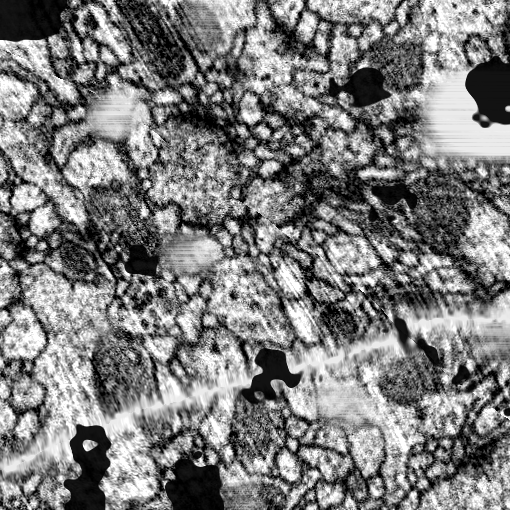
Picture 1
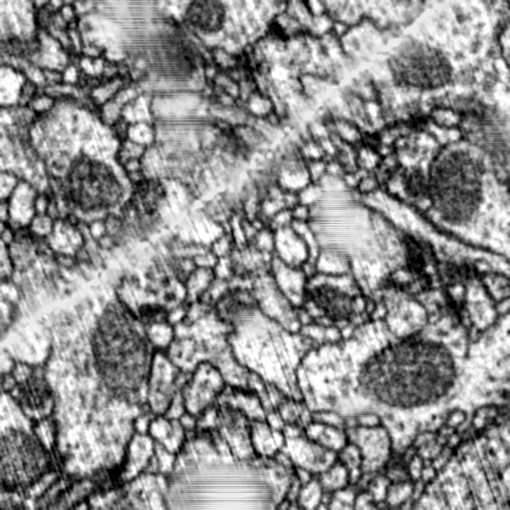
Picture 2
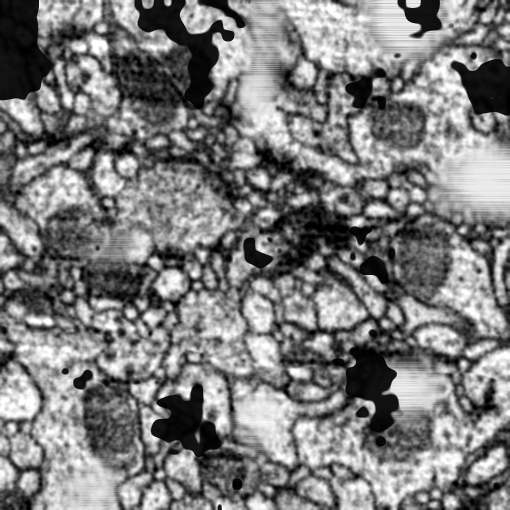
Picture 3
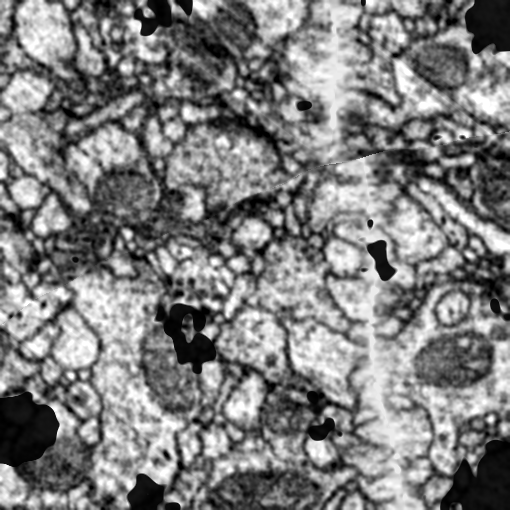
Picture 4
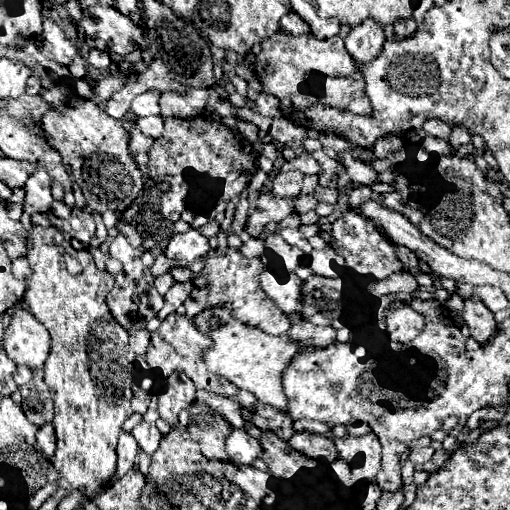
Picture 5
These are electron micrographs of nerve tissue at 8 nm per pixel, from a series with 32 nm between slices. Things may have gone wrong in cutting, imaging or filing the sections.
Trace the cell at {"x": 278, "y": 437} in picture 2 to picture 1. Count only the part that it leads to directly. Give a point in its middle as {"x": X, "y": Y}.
{"x": 290, "y": 467}

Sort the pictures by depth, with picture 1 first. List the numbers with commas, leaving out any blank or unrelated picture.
1, 3, 4, 5, 2

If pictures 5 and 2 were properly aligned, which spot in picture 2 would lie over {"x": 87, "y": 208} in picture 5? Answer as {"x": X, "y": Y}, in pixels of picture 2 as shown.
{"x": 72, "y": 222}

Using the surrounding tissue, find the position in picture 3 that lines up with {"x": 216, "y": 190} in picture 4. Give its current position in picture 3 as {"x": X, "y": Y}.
{"x": 167, "y": 230}

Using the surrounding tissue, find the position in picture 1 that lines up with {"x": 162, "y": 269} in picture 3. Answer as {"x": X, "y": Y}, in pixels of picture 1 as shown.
{"x": 195, "y": 237}

